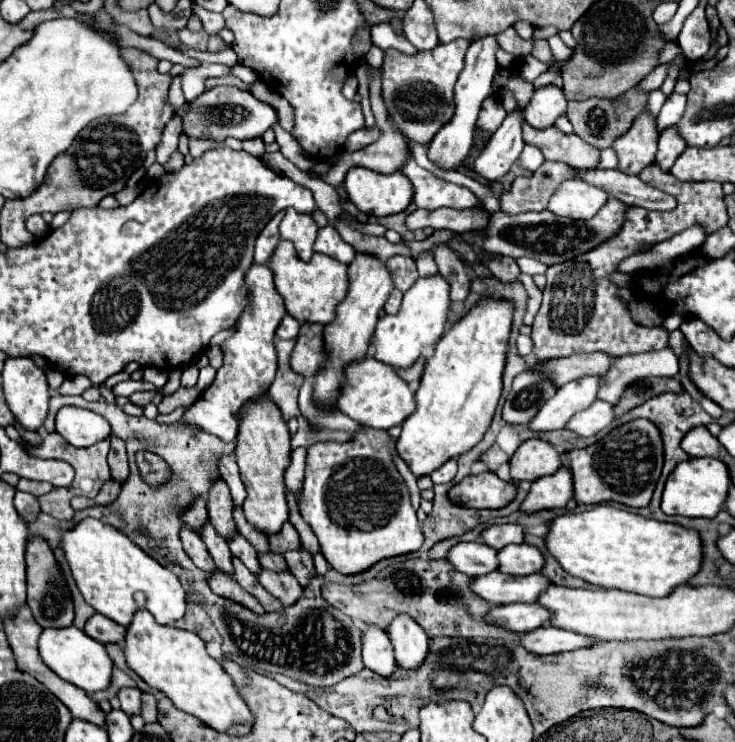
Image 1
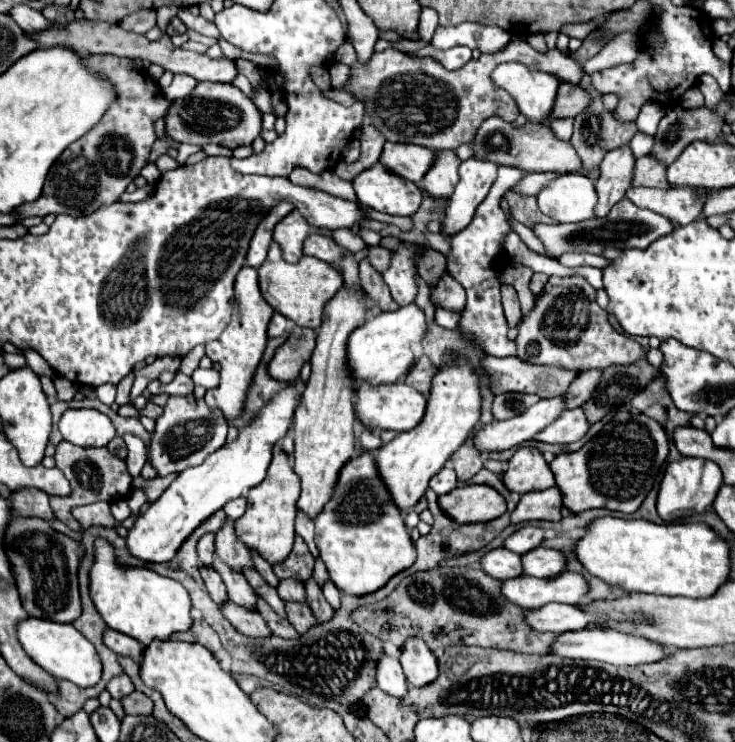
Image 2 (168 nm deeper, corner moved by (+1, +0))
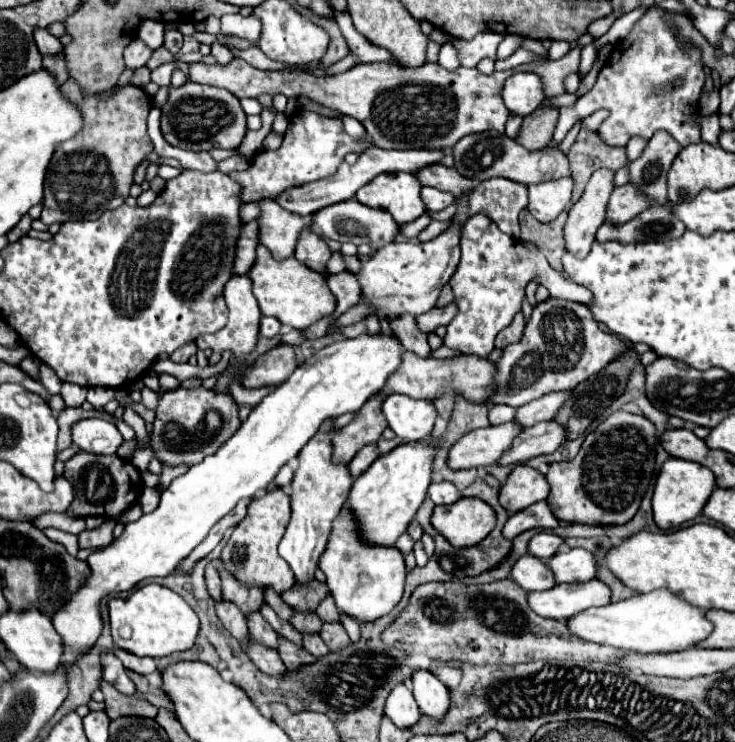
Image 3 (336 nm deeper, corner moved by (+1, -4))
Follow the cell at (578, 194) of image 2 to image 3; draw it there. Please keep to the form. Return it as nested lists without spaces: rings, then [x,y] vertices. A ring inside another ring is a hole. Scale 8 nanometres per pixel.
[[[562,177],[556,181],[542,181],[528,187],[528,211],[540,223],[554,221],[570,203],[572,179]]]

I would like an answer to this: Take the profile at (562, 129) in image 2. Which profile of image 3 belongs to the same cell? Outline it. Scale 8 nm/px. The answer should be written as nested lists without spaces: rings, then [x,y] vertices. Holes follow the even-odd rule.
[[[652,7],[646,11],[626,39],[614,47],[610,59],[598,75],[592,89],[580,97],[572,107],[558,109],[558,125],[554,143],[558,145],[564,135],[584,117],[598,109],[608,109],[610,115],[602,121],[598,133],[610,147],[626,147],[632,137],[650,139],[656,131],[668,131],[682,147],[700,143],[700,127],[694,113],[704,87],[704,63],[696,49],[684,49],[680,39],[664,23],[664,9]]]

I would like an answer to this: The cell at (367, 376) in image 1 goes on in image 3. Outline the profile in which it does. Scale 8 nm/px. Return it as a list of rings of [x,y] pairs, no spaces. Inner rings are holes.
[[[390,395],[384,401],[382,411],[388,419],[388,425],[398,437],[410,443],[418,443],[422,439],[432,437],[434,421],[438,417],[438,411],[432,401],[412,399],[406,395]]]

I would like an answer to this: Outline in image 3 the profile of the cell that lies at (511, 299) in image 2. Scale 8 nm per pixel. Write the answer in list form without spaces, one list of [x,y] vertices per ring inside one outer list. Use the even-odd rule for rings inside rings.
[[[518,313],[514,317],[514,321],[510,323],[510,327],[506,327],[504,331],[498,333],[496,337],[496,347],[498,349],[504,349],[506,345],[512,345],[512,343],[518,343],[518,339],[522,339],[522,331],[524,331],[524,315]]]

